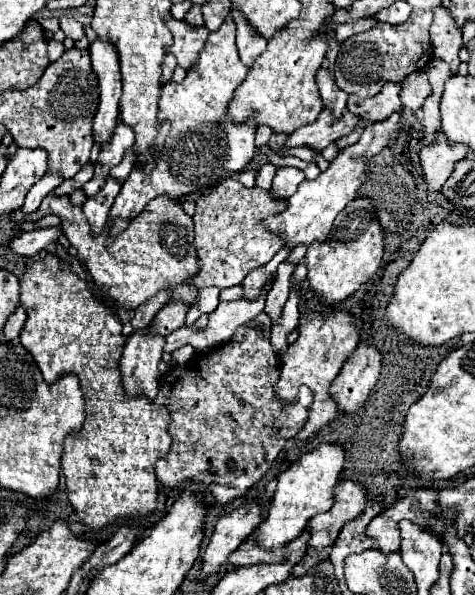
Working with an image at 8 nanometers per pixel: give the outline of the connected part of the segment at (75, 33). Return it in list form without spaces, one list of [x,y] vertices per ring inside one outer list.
[[[61,17],[59,19],[61,23],[61,31],[65,33],[65,37],[71,37],[71,39],[83,39],[85,37],[85,31],[83,31],[83,25],[71,17]]]

